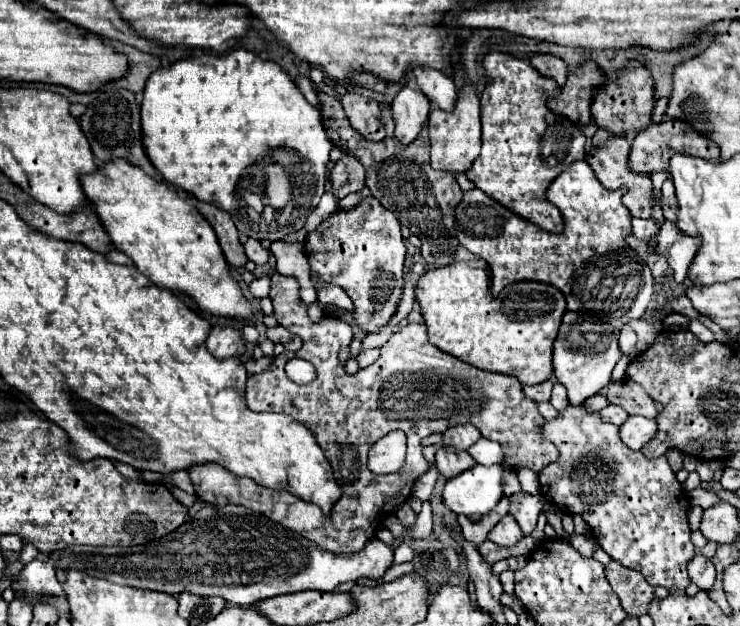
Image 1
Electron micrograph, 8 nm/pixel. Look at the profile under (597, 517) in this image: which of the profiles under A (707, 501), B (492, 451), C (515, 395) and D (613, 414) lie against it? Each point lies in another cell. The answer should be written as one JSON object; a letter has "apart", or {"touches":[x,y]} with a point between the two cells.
{"A":{"touches":[688,499]},"B":"apart","C":{"touches":[552,444]},"D":{"touches":[606,422]}}

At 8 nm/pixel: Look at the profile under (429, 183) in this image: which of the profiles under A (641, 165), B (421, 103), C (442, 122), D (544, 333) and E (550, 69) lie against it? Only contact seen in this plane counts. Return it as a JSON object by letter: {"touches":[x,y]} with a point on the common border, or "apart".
{"A":"apart","B":{"touches":[412,141]},"C":{"touches":[429,156]},"D":{"touches":[442,266]},"E":"apart"}

